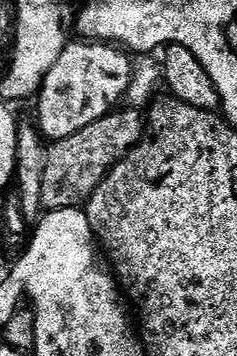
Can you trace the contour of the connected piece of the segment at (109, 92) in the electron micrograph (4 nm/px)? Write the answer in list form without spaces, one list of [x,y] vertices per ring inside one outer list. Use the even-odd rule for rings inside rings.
[[[76,41],[66,43],[37,92],[37,127],[51,128],[51,124],[55,124],[55,128],[63,128],[63,132],[59,132],[59,140],[77,134],[78,130],[83,130],[90,122],[106,116],[109,111],[107,98],[115,98],[124,93],[123,84],[130,80],[133,71],[132,59],[124,49],[102,42]],[[47,108],[59,108],[51,124],[47,124],[47,116],[51,116]]]

